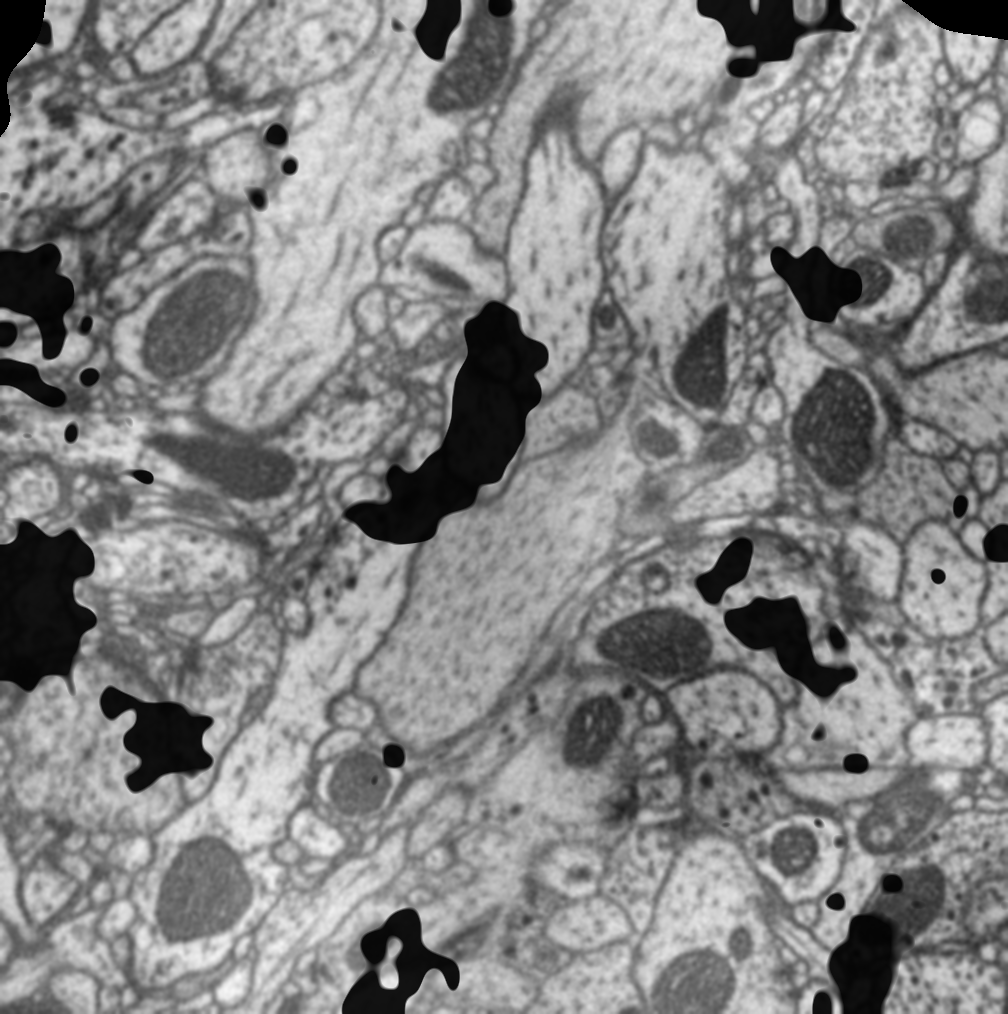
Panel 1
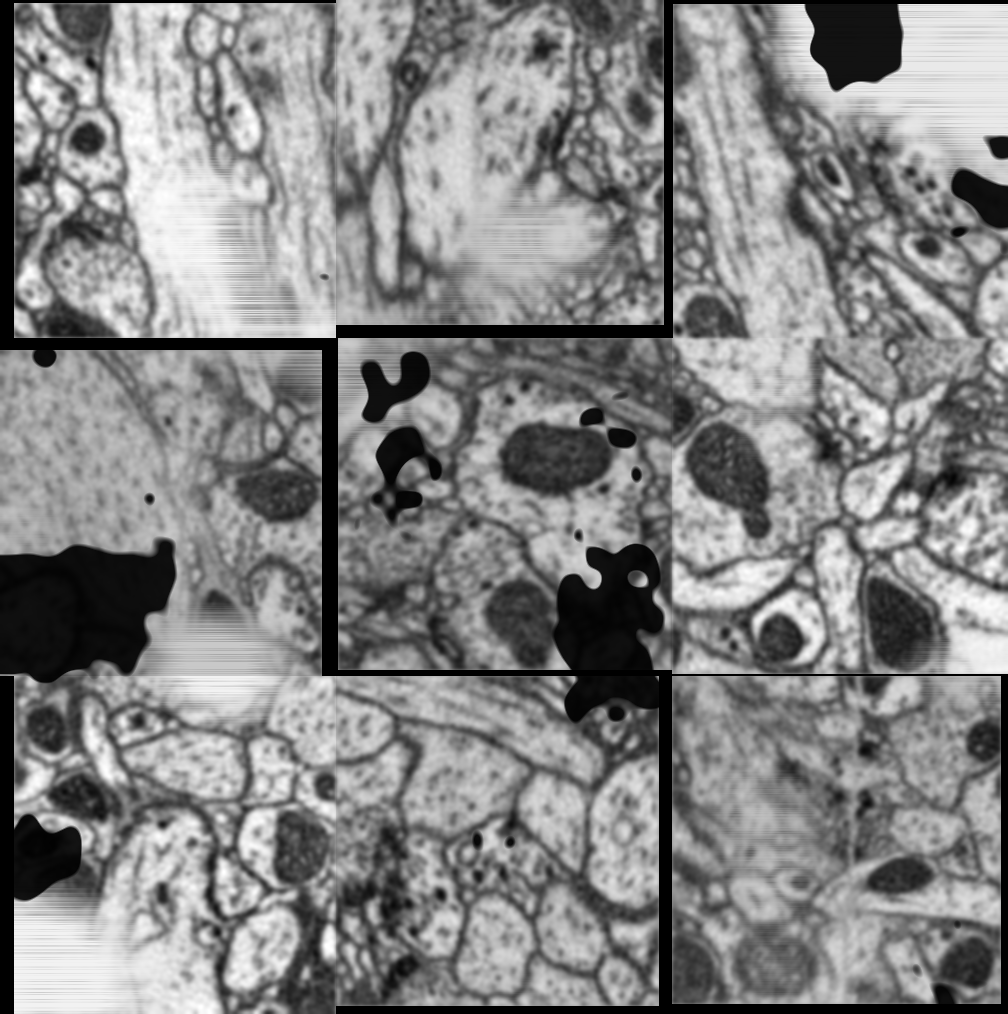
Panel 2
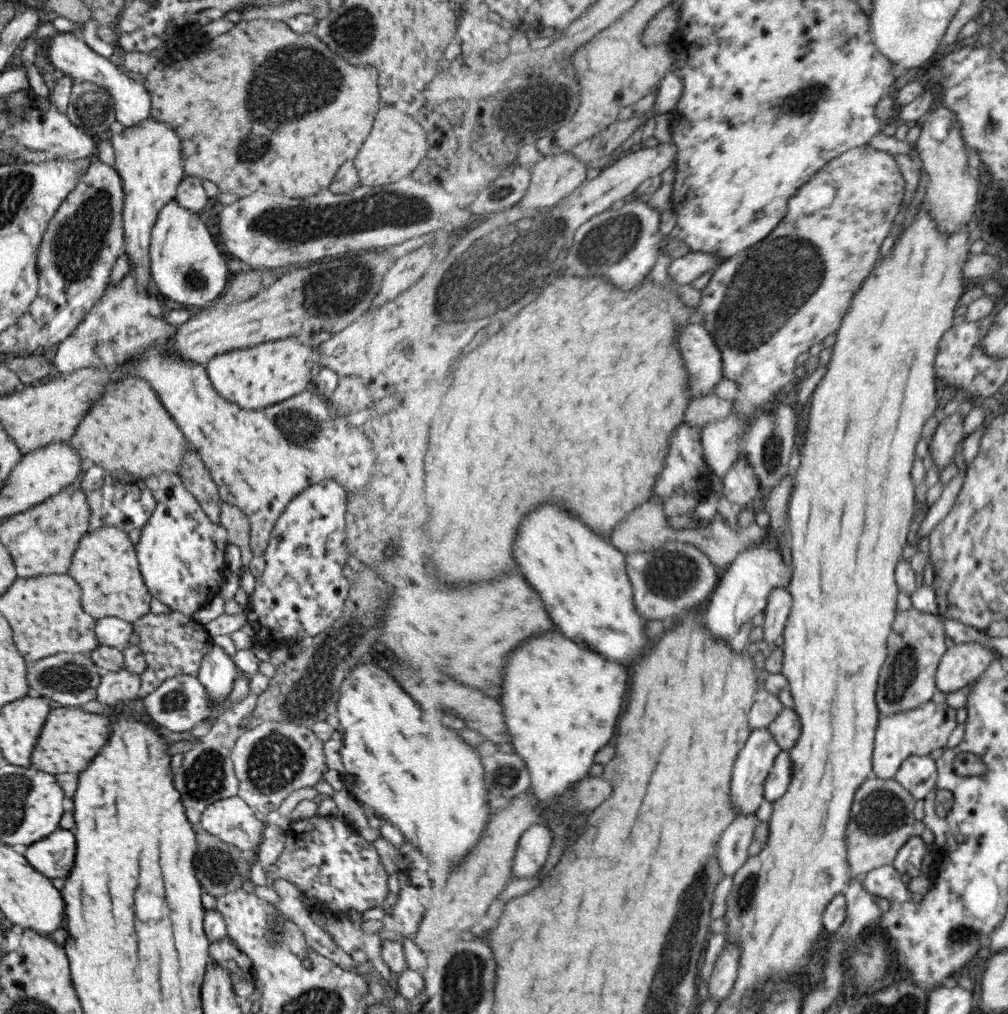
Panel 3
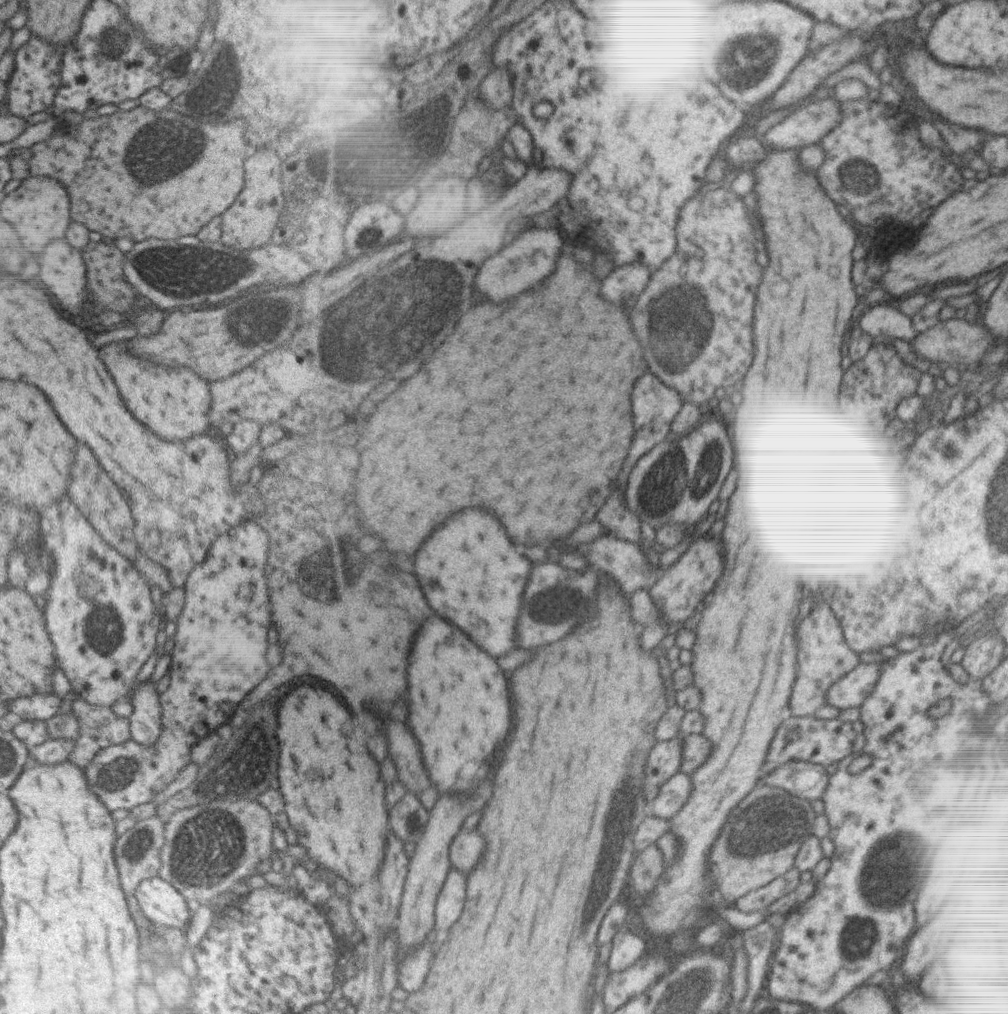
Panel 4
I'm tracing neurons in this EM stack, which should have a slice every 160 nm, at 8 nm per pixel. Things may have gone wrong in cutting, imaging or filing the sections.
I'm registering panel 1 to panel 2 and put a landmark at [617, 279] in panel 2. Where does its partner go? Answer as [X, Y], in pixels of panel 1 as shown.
[829, 195]

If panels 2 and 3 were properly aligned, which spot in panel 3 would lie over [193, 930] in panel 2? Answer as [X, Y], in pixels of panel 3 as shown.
[95, 898]

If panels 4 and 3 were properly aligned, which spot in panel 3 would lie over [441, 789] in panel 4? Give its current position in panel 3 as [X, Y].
[532, 749]

